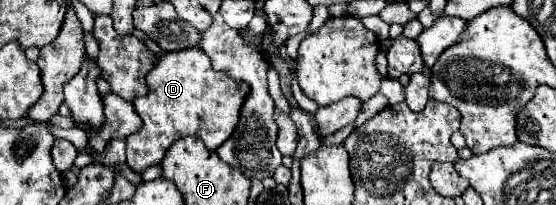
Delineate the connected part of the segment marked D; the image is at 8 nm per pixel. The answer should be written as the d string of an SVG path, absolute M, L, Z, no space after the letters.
M202 49L164 53L146 75L146 85L148 93L132 101L144 125L138 133L126 137L126 163L136 173L162 163L168 147L186 135L200 137L210 151L220 147L232 135L238 123L242 99L248 91L246 83L238 83L226 75L218 75L218 71L212 71L210 59Z

